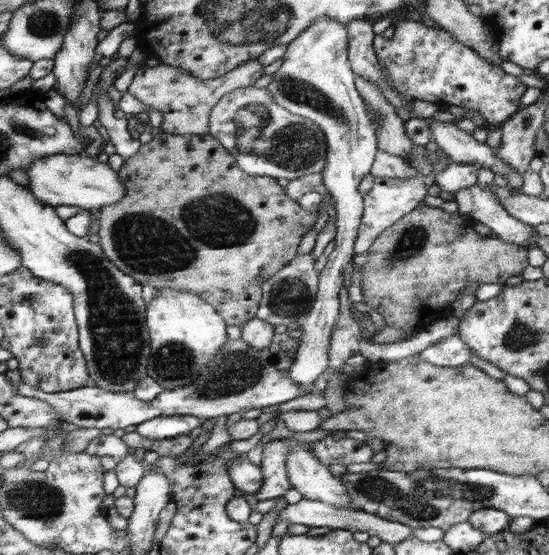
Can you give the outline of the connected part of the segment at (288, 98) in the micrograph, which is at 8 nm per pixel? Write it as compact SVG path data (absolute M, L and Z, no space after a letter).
M327 16L315 19L295 40L286 44L287 48L283 57L281 68L271 74L271 83L267 86L270 95L283 105L289 112L312 120L327 138L327 166L320 173L322 181L329 194L333 197L336 216L336 235L332 240L335 248L328 255L326 265L319 272L318 293L316 301L312 304L309 314L300 322L302 335L298 338L298 353L294 358L290 377L302 386L304 394L317 392L313 383L321 373L328 370L328 350L332 328L336 326L339 311L339 290L343 288L343 272L345 266L353 261L354 244L363 217L364 195L361 191L361 180L370 173L378 147L378 136L375 124L368 115L368 108L362 99L361 93L356 87L356 74L353 73L351 58L348 56L348 28L346 25Z

